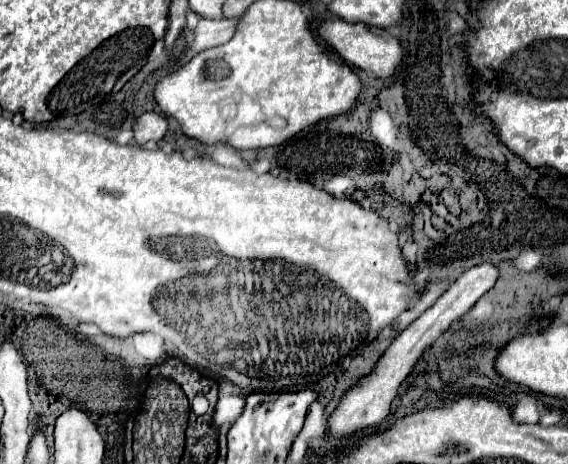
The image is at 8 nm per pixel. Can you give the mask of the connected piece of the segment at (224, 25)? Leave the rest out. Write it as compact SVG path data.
M203 19L199 25L193 29L193 41L187 43L187 47L193 53L199 53L203 49L211 49L215 45L227 43L231 39L235 25L239 19Z

